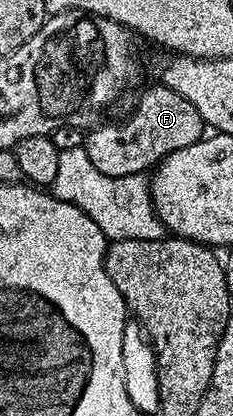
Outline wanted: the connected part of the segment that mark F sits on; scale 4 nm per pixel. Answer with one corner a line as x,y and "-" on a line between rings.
159,84
140,94
132,115
125,122
112,122
109,126
97,125
87,131
83,148
90,156
90,164
106,176
134,176
144,174
160,165
170,152
178,152
205,137
206,124
200,114
178,92

